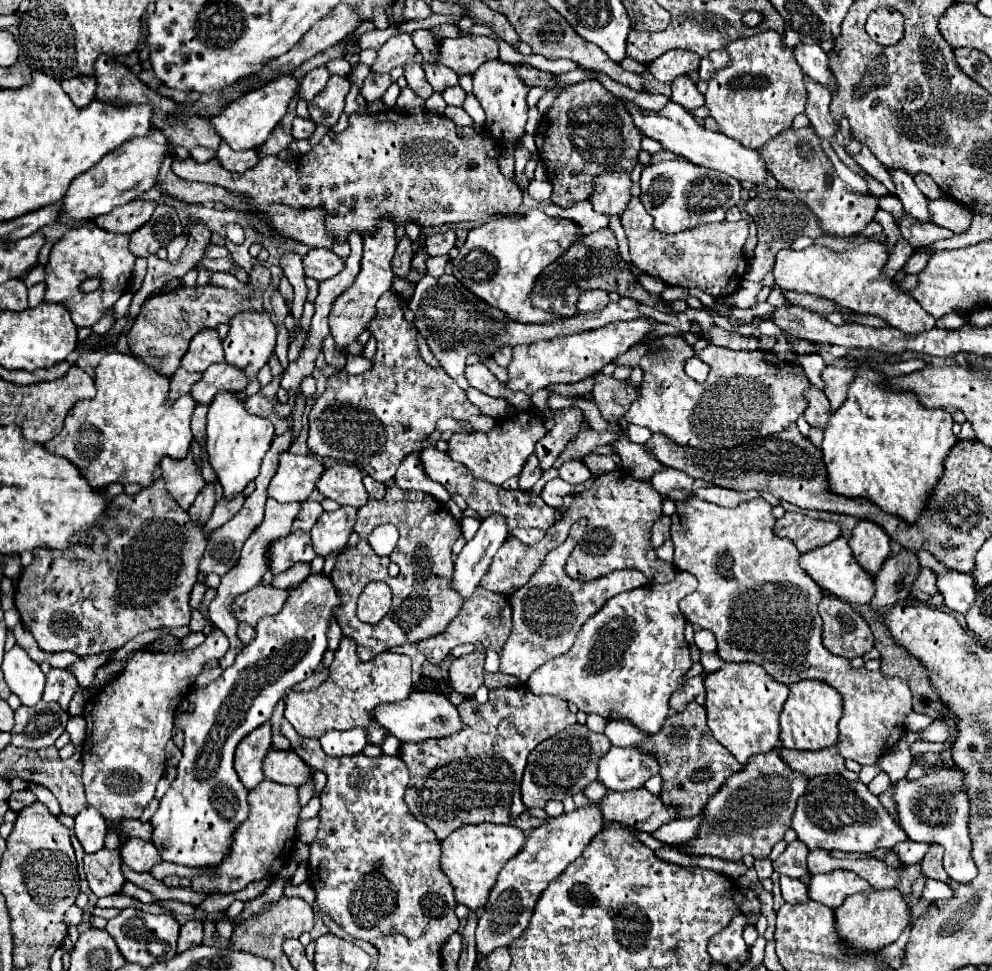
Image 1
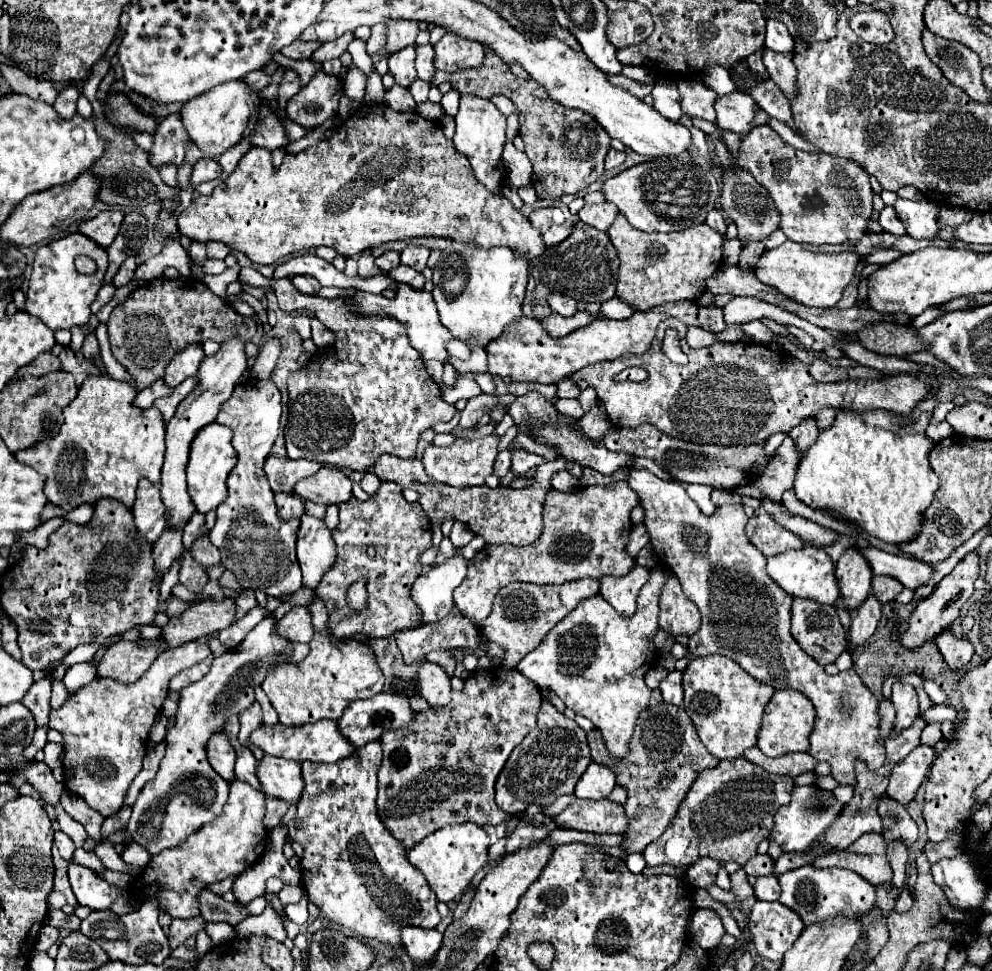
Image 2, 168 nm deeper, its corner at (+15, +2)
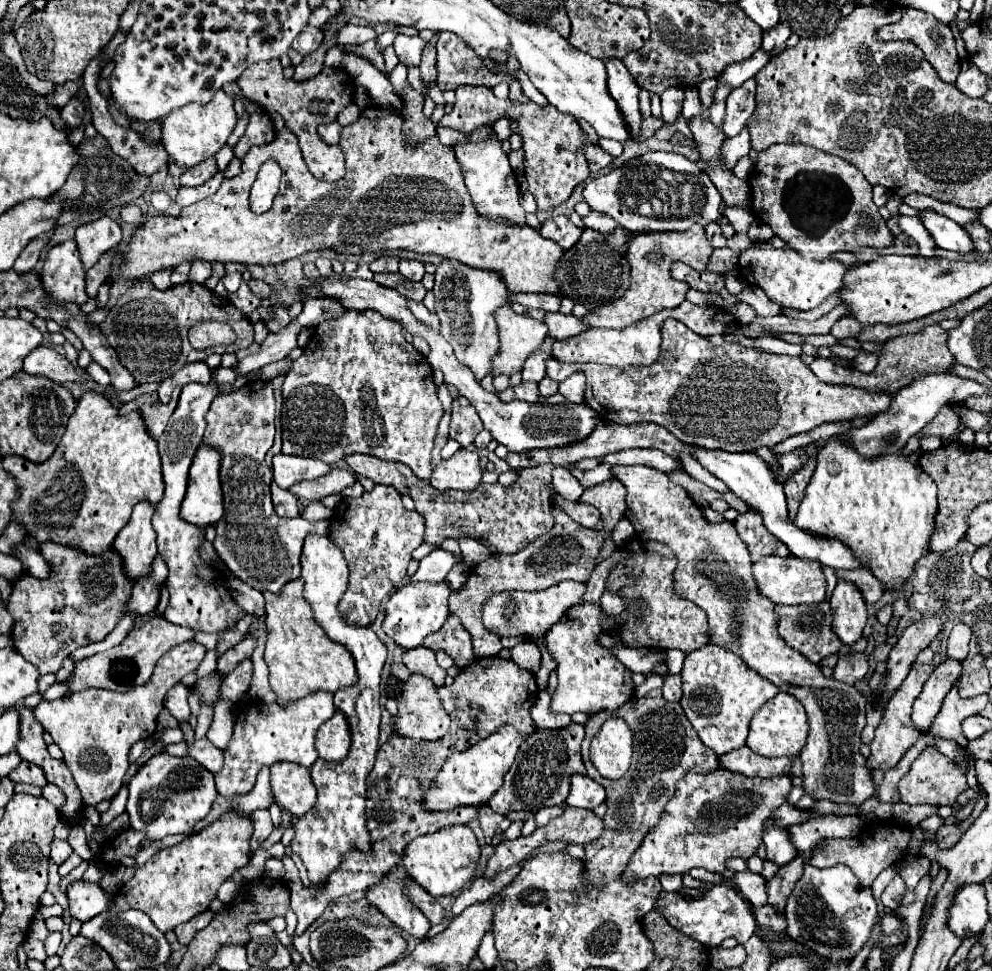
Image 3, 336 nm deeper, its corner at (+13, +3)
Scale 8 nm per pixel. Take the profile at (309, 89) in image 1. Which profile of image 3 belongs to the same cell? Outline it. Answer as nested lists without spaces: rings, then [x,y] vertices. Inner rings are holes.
[[[349,24],[337,32],[337,42],[343,46],[357,46],[373,38],[375,38],[375,30],[369,26],[359,26],[359,24]]]

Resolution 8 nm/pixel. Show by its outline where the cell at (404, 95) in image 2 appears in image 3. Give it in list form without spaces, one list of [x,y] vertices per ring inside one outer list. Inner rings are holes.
[[[399,64],[393,72],[391,72],[391,86],[395,88],[395,94],[403,94],[403,88],[409,86],[407,82],[407,68],[403,64]]]

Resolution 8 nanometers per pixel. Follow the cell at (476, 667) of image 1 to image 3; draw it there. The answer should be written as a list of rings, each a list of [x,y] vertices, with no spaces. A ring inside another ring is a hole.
[[[411,674],[411,678],[407,680],[405,688],[403,688],[403,696],[399,702],[399,714],[393,718],[393,726],[399,730],[399,734],[403,736],[411,736],[411,738],[421,738],[421,740],[439,740],[447,734],[449,730],[449,714],[445,712],[441,698],[437,694],[437,686],[433,684],[433,680],[429,680],[427,676],[421,674]]]

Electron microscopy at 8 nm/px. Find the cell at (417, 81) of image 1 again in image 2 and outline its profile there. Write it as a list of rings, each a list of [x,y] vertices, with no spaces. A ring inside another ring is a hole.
[[[417,45],[399,49],[389,57],[389,71],[395,75],[395,83],[399,83],[401,87],[409,87],[417,79],[417,73],[415,73],[415,47]]]

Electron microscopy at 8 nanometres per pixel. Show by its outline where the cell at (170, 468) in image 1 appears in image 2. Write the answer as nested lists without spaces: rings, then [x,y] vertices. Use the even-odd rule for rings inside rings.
[[[147,479],[139,481],[137,501],[133,505],[133,519],[139,537],[147,543],[155,543],[165,529],[165,507],[161,507],[159,483],[153,485]]]

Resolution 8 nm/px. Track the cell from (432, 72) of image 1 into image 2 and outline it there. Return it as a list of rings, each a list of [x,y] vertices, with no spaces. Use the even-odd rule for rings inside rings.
[[[485,49],[485,67],[447,73],[437,71],[431,83],[436,87],[449,81],[459,95],[477,95],[481,99],[491,99],[493,95],[505,95],[515,103],[515,111],[519,115],[519,135],[525,141],[525,153],[533,165],[531,185],[539,199],[559,199],[563,195],[573,195],[589,187],[603,175],[603,161],[607,151],[611,149],[611,139],[593,123],[591,115],[583,111],[569,111],[559,103],[553,103],[549,95],[545,95],[543,87],[537,87],[533,79],[519,79],[509,71],[509,65],[501,63],[489,49]]]

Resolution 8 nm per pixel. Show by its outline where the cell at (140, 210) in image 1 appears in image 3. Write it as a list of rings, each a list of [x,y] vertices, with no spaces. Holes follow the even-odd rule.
[[[103,216],[99,220],[79,226],[75,242],[79,246],[85,270],[89,270],[101,258],[103,252],[121,242],[121,226],[113,218]]]

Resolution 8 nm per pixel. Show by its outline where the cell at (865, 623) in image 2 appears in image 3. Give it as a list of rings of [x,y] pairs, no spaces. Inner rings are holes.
[[[851,652],[851,654],[839,656],[833,678],[847,682],[847,684],[855,684],[857,680],[861,680],[867,674],[867,668],[869,668],[867,654],[865,652]]]

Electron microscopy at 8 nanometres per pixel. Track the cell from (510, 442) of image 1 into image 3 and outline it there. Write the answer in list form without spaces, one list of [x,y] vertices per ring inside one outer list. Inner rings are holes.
[[[457,450],[451,458],[441,460],[429,478],[437,490],[475,490],[481,484],[483,468],[477,450]]]

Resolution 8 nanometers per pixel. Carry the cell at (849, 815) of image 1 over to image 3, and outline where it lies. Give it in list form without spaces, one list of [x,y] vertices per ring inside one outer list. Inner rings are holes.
[[[775,822],[767,824],[763,832],[763,844],[767,848],[767,860],[773,860],[777,866],[783,866],[797,856],[797,848],[791,840],[791,832],[787,828],[777,826]]]

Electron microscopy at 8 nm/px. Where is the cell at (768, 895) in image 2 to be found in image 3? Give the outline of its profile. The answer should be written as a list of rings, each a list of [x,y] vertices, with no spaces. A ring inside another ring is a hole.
[[[737,872],[733,882],[735,882],[735,888],[755,908],[767,904],[767,880],[761,874],[755,874],[755,872]]]

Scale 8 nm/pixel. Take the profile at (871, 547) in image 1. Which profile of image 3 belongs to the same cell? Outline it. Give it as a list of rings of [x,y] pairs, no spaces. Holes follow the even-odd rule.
[[[839,580],[829,600],[833,610],[833,630],[843,644],[855,644],[863,636],[867,620],[867,604],[853,582]]]

